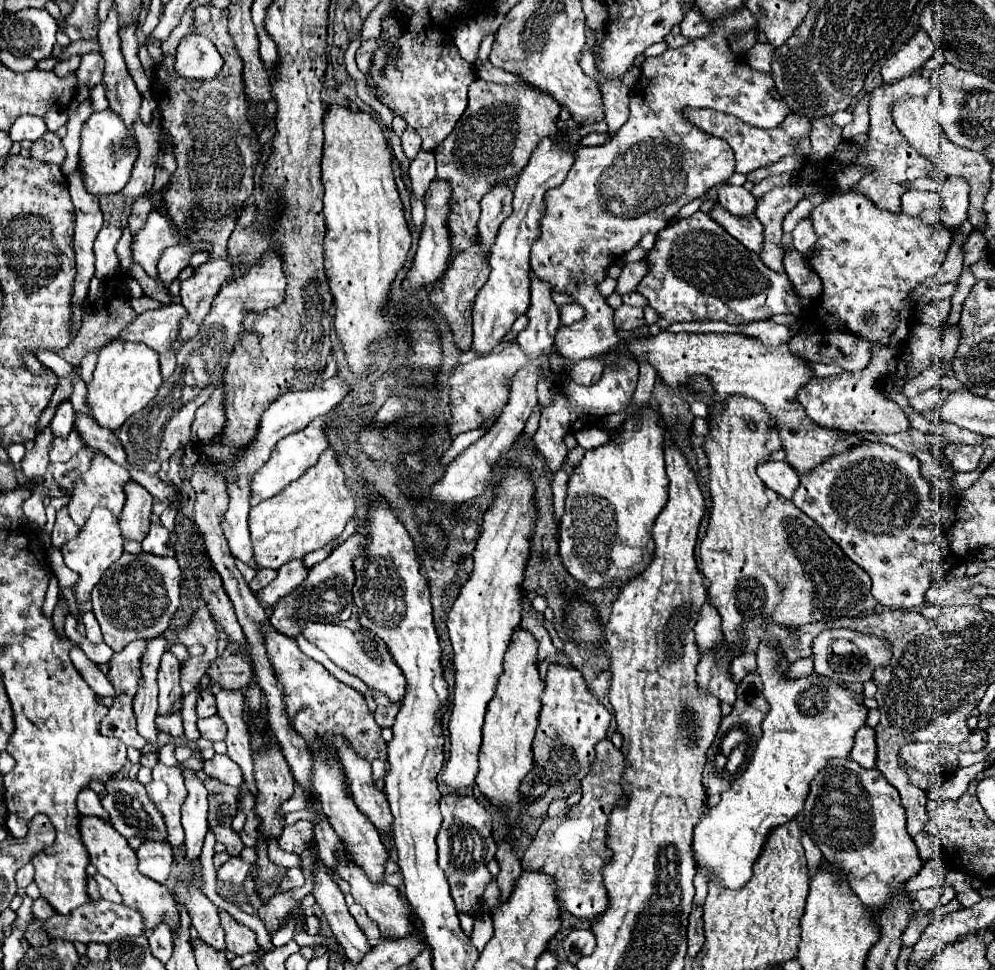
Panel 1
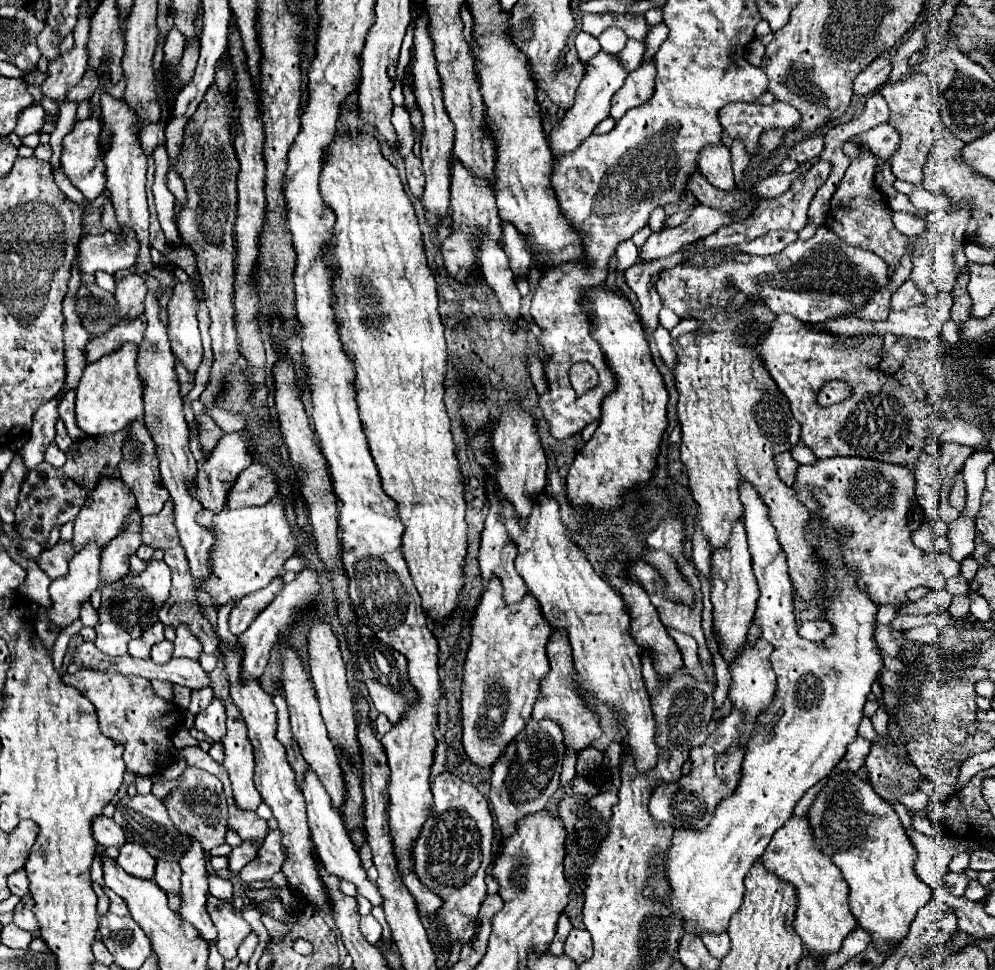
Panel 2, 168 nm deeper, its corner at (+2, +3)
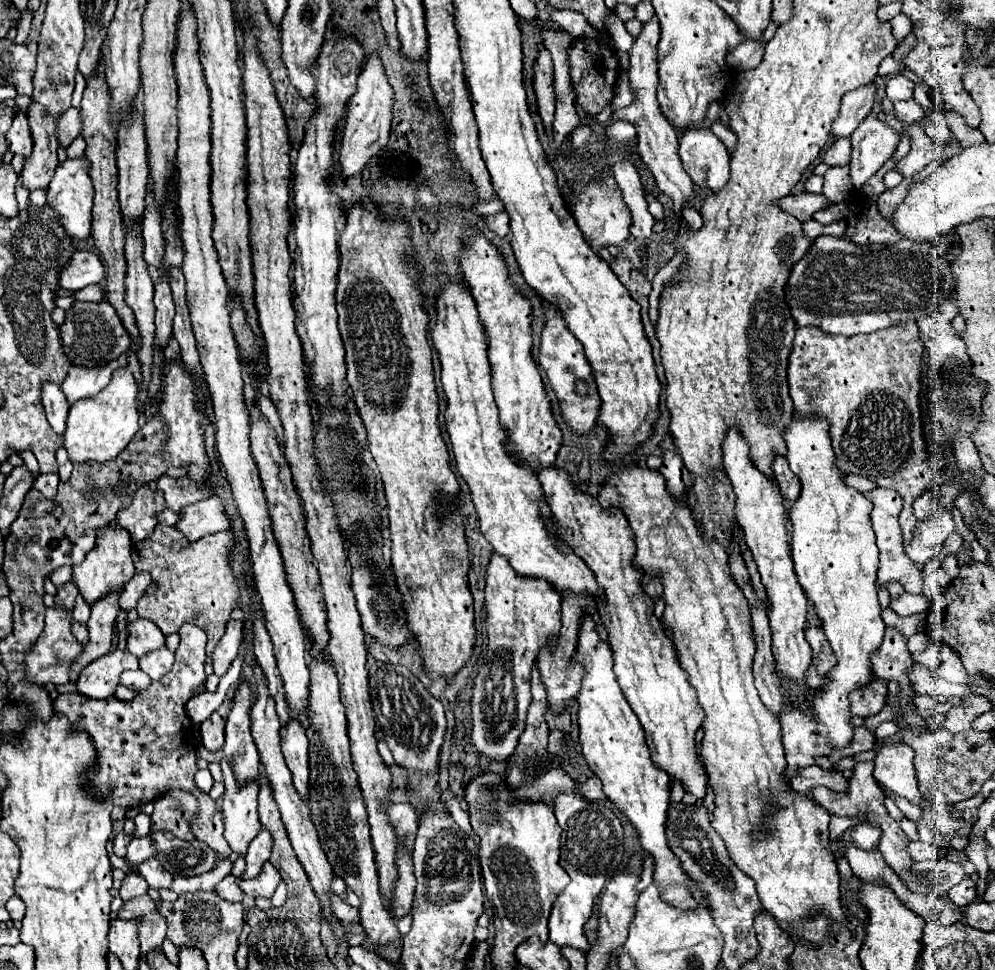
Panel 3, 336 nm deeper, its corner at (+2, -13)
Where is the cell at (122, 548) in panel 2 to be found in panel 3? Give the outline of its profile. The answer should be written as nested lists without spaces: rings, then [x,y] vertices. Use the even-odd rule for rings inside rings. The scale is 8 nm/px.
[[[107,596],[105,600],[99,600],[93,608],[91,608],[91,618],[87,624],[89,630],[89,642],[81,644],[83,652],[81,656],[71,662],[69,666],[69,680],[75,682],[77,676],[81,674],[81,670],[91,664],[93,660],[97,660],[99,656],[107,654],[111,648],[111,632],[113,632],[113,620],[119,614],[119,606],[117,606],[117,598],[119,596]]]

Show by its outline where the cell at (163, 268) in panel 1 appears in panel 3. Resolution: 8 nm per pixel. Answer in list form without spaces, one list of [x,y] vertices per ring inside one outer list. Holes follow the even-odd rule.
[[[103,300],[103,302],[75,302],[67,312],[65,312],[65,322],[59,326],[61,338],[63,338],[63,352],[71,360],[73,366],[83,366],[83,368],[99,368],[109,364],[111,360],[117,360],[121,354],[127,352],[131,340],[113,312],[113,306]]]

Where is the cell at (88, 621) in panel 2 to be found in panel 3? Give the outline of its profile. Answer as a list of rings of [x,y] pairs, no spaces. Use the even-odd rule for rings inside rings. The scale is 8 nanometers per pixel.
[[[77,594],[77,598],[75,598],[75,608],[73,608],[73,620],[81,622],[81,624],[87,624],[87,620],[89,620],[89,612],[91,612],[89,604],[85,604],[83,596]]]

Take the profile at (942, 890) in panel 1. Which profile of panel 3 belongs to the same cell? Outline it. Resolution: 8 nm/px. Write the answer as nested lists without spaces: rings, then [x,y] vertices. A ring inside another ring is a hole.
[[[965,878],[963,882],[959,882],[957,886],[951,888],[949,898],[957,904],[957,906],[965,906],[969,902],[973,902],[977,898],[977,886],[973,878]]]

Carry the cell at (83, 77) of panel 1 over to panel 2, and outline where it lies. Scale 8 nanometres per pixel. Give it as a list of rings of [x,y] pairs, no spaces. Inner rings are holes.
[[[91,68],[91,70],[87,70],[87,72],[83,74],[83,78],[81,78],[79,84],[75,84],[75,86],[71,86],[71,88],[67,90],[67,98],[79,104],[79,102],[91,98],[93,92],[97,90],[97,86],[99,86],[99,78],[97,78],[97,72]]]

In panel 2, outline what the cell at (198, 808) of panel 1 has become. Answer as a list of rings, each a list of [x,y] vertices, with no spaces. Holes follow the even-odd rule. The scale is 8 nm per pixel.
[[[191,838],[187,852],[179,860],[179,866],[183,870],[183,876],[181,876],[183,902],[181,902],[179,916],[185,922],[193,924],[201,932],[201,938],[211,944],[217,938],[217,928],[213,926],[213,920],[209,918],[209,912],[205,908],[207,896],[209,896],[207,858],[199,840]]]

